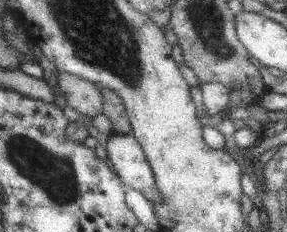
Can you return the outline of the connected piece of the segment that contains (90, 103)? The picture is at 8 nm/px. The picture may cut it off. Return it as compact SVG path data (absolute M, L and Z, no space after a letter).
M58 70L56 80L58 90L70 108L90 118L101 113L101 92L93 82Z

